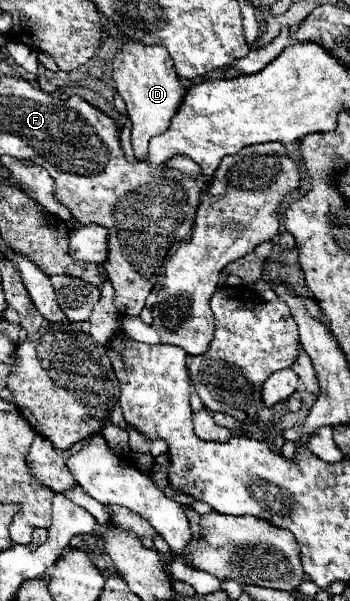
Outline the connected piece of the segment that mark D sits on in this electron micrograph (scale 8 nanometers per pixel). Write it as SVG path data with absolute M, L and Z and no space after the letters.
M122 40L120 52L114 58L114 80L118 94L124 98L128 116L132 120L132 148L138 160L146 160L148 156L148 140L160 132L164 132L178 112L186 96L186 88L174 72L172 58L162 46L142 46L138 42Z

